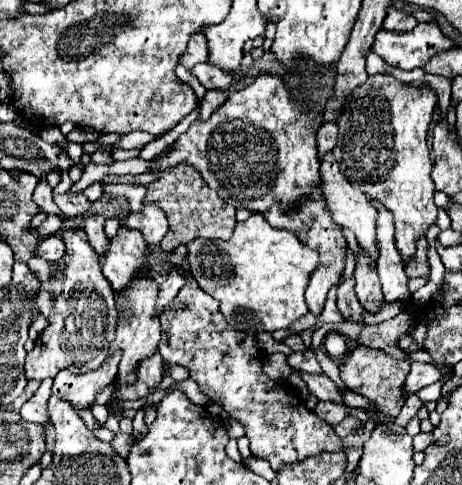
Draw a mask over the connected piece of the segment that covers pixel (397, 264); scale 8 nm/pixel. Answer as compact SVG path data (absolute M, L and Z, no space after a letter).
M370 200L370 204L378 210L376 218L376 240L380 246L380 256L376 258L378 276L384 292L384 300L408 300L408 278L404 274L404 262L400 260L400 254L396 252L396 240L394 240L394 228L392 228L392 212L388 212L382 204L376 204L376 200Z

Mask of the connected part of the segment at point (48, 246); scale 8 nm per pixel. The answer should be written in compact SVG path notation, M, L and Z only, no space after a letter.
M58 234L44 238L38 244L38 248L36 248L36 256L44 258L44 260L50 260L50 262L60 260L64 256L64 242L62 242L62 238Z

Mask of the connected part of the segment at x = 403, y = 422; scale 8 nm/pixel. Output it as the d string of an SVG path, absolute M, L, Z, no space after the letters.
M415 394L410 395L394 422L402 427L405 427L410 419L417 415L418 410L420 410L423 405L423 402L418 396Z

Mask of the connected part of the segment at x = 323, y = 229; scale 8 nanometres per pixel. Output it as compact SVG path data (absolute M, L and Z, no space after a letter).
M318 186L314 190L314 196L308 198L308 200L302 200L300 206L296 206L294 210L284 212L278 206L272 206L272 210L264 214L264 218L274 228L286 228L286 230L294 232L304 246L314 248L320 254L320 266L316 268L316 272L312 272L312 278L310 278L308 288L306 288L306 304L308 304L308 310L314 316L320 316L322 310L324 310L324 304L326 304L328 290L334 284L338 284L338 280L340 280L340 274L344 270L344 254L346 254L346 248L344 248L346 246L346 240L342 236L342 228L332 222L332 216L330 216L330 212L326 208L324 196L322 196L322 186Z

